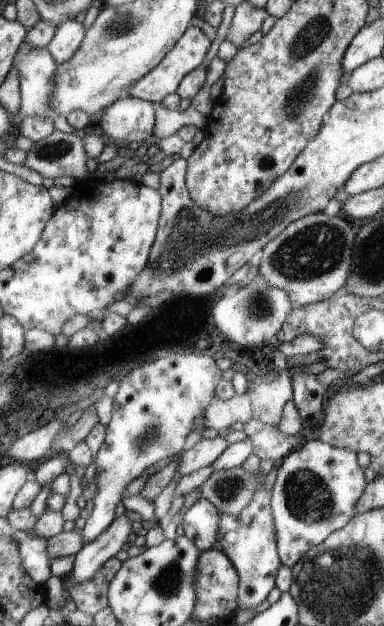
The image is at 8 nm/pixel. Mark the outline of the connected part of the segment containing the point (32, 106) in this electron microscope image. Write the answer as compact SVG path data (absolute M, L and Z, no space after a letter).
M20 47L16 53L18 71L20 109L18 114L42 115L42 117L54 118L54 111L50 109L50 93L52 93L52 75L56 69L56 63L46 47L34 49L34 47Z

